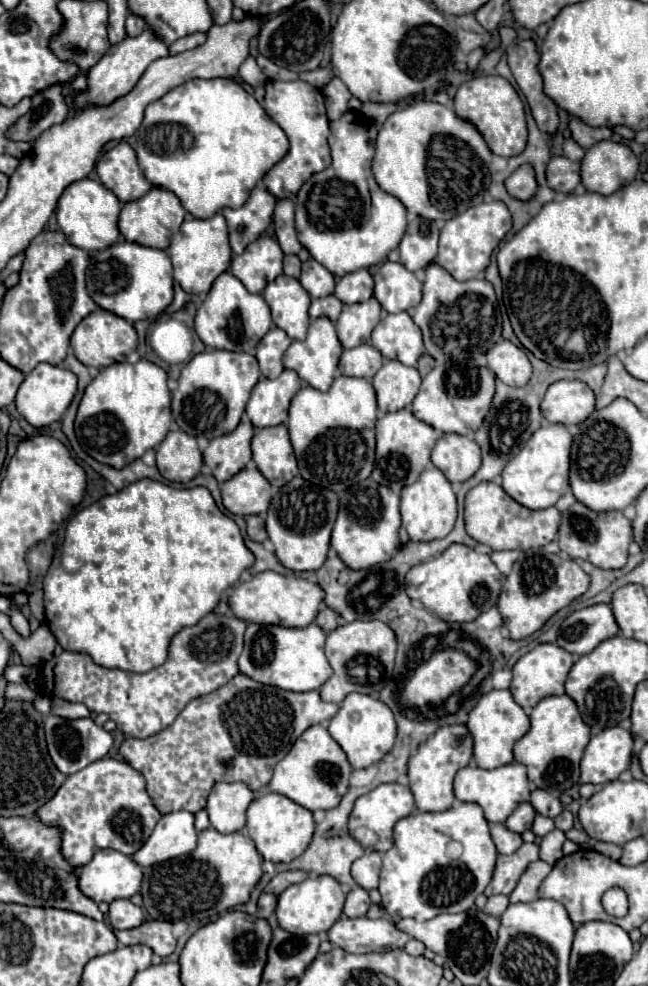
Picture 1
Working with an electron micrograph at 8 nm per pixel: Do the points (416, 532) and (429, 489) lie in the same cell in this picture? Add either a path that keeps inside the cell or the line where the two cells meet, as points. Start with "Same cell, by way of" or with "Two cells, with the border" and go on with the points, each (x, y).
Same cell, by way of (416, 529), (428, 515)

